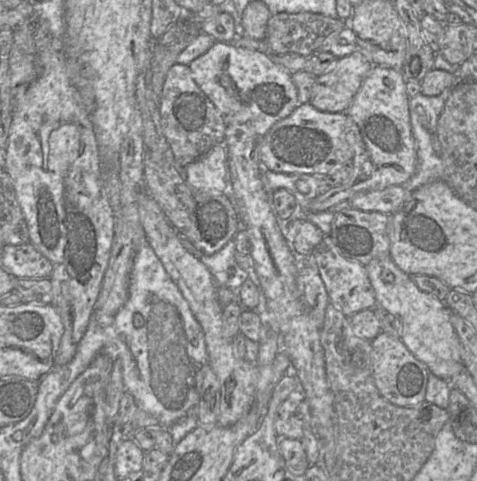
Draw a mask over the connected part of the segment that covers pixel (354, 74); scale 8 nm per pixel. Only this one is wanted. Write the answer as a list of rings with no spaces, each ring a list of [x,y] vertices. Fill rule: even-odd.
[[[360,49],[338,58],[328,71],[316,77],[310,103],[323,112],[345,112],[374,65]]]

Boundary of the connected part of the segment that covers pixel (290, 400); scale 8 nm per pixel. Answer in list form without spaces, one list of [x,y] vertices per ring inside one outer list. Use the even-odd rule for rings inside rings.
[[[295,390],[278,409],[274,421],[275,431],[279,437],[301,441],[309,426],[311,426],[309,402],[303,390]]]

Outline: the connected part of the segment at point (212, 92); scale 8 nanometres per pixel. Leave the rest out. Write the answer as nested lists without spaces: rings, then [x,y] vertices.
[[[217,41],[188,67],[227,125],[245,124],[262,139],[276,122],[290,116],[299,105],[292,75],[274,62],[271,55]]]

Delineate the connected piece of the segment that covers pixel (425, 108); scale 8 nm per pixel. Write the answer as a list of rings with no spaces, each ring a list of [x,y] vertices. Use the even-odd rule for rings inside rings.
[[[447,88],[436,96],[425,96],[423,94],[418,94],[410,97],[409,99],[411,127],[416,144],[418,159],[418,166],[415,174],[406,184],[404,184],[405,188],[409,192],[413,192],[435,180],[443,180],[448,183],[446,169],[442,160],[441,144],[436,132],[436,126],[438,118],[444,108],[445,102],[451,94],[451,91],[452,88]]]

